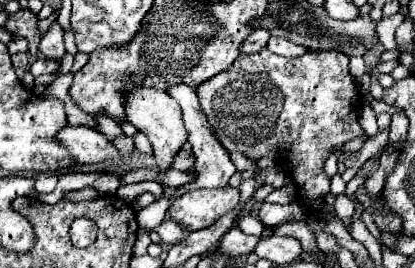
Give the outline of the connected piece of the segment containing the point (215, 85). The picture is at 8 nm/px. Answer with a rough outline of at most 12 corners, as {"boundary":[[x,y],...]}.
{"boundary":[[341,52],[241,54],[197,96],[229,152],[295,164],[323,206],[325,160],[359,90]]}

